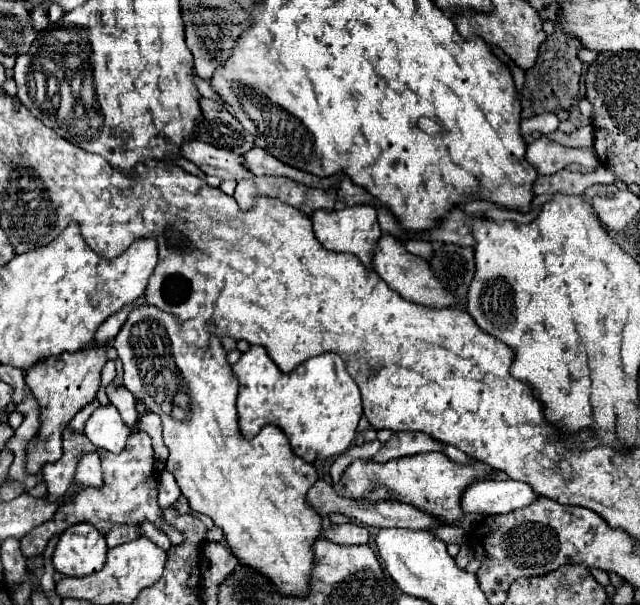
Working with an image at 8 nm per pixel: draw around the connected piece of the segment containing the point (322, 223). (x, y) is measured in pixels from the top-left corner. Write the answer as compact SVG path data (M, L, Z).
M357 205L357 207L347 207L341 211L315 211L313 213L313 229L317 239L321 241L321 245L325 245L325 249L329 251L337 251L337 253L355 253L355 257L367 267L373 269L373 251L377 247L379 241L379 231L373 231L373 227L379 227L377 221L377 212L374 207L369 205Z

